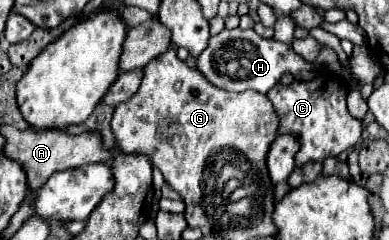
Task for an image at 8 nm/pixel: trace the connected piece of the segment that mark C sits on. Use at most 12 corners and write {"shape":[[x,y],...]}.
{"shape":[[334,75],[268,91],[296,165],[358,143],[346,85]]}

